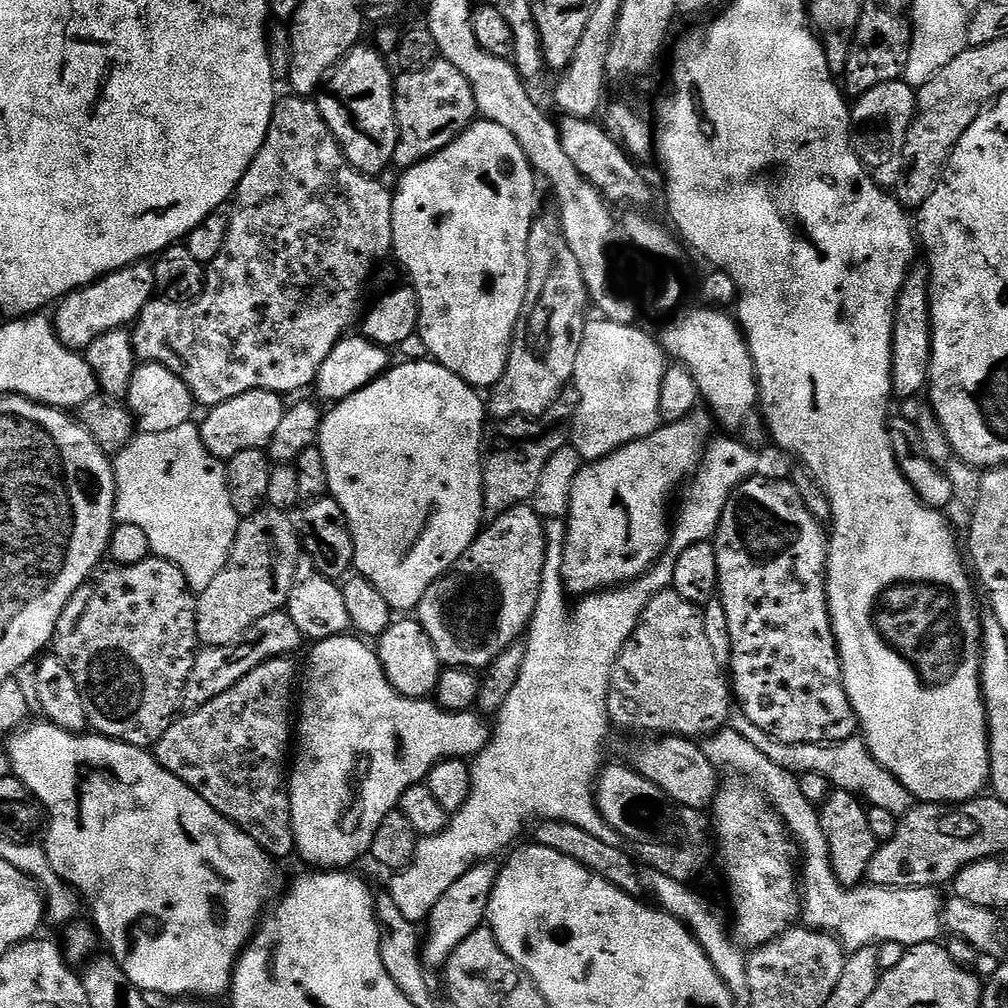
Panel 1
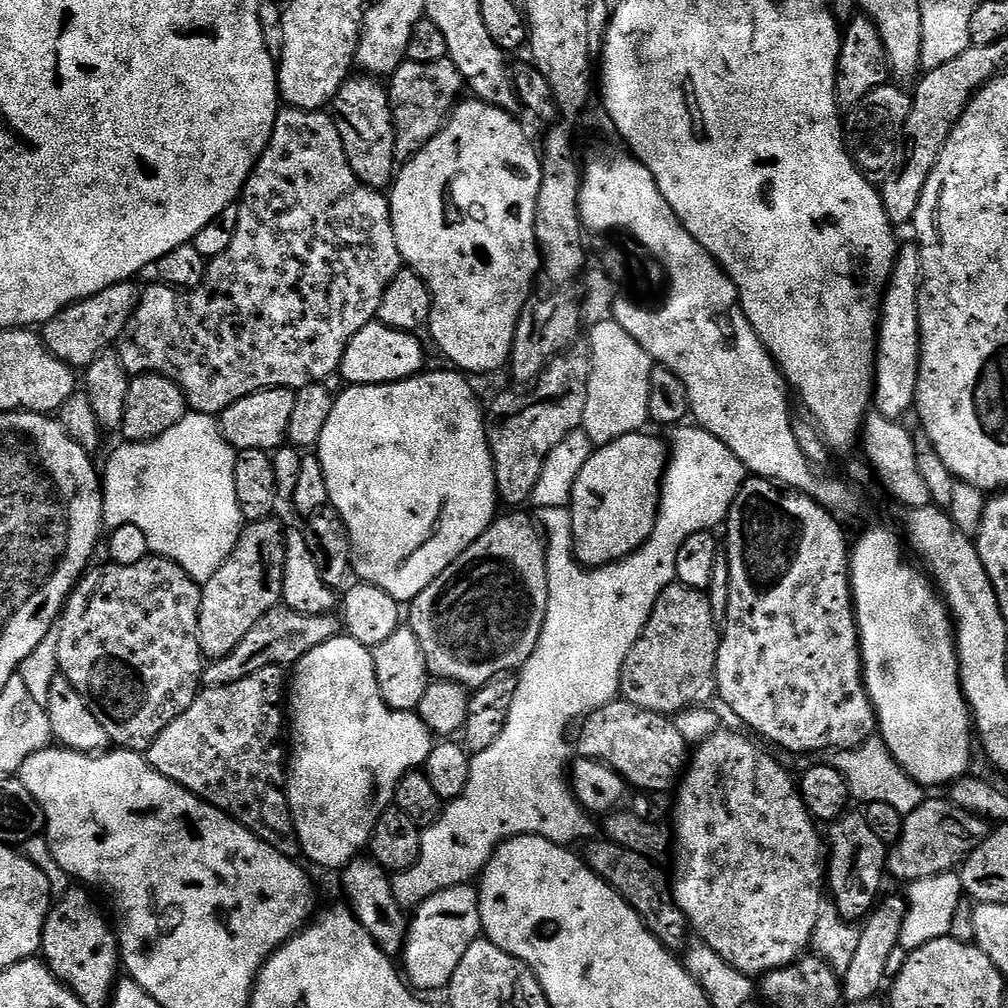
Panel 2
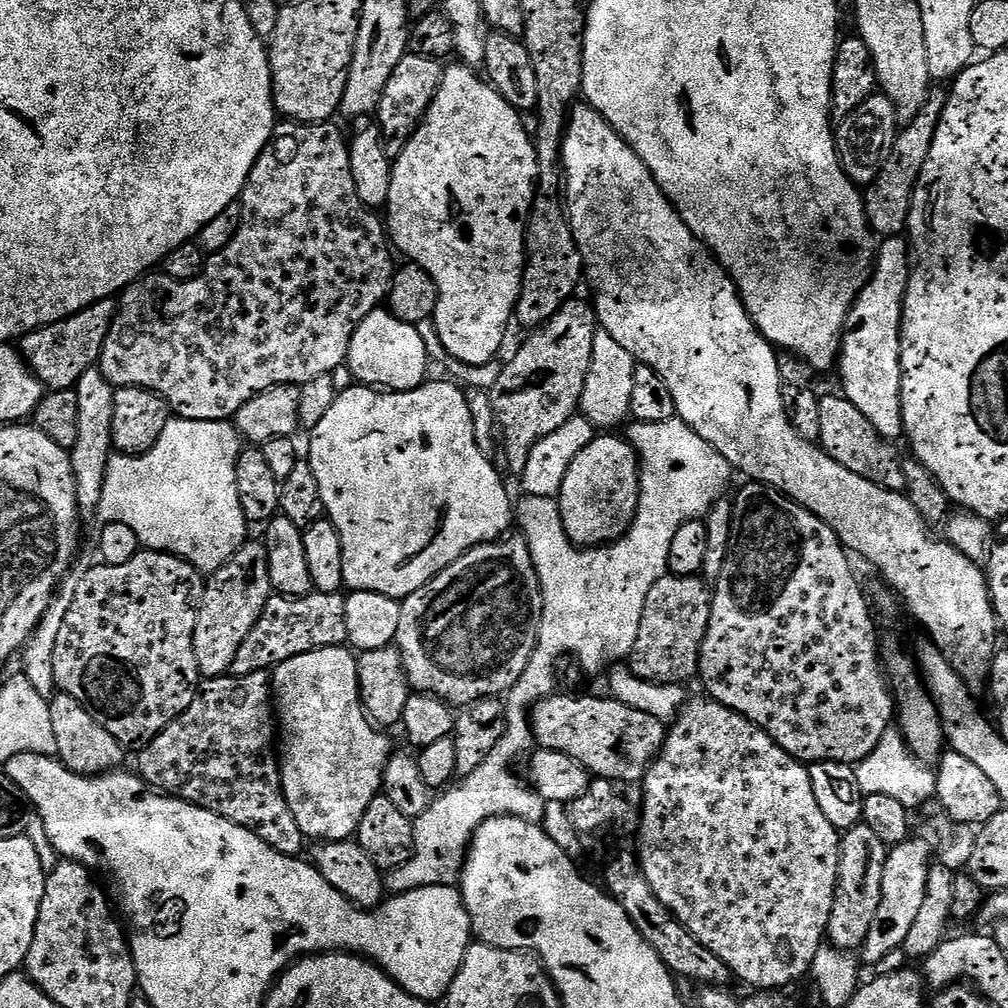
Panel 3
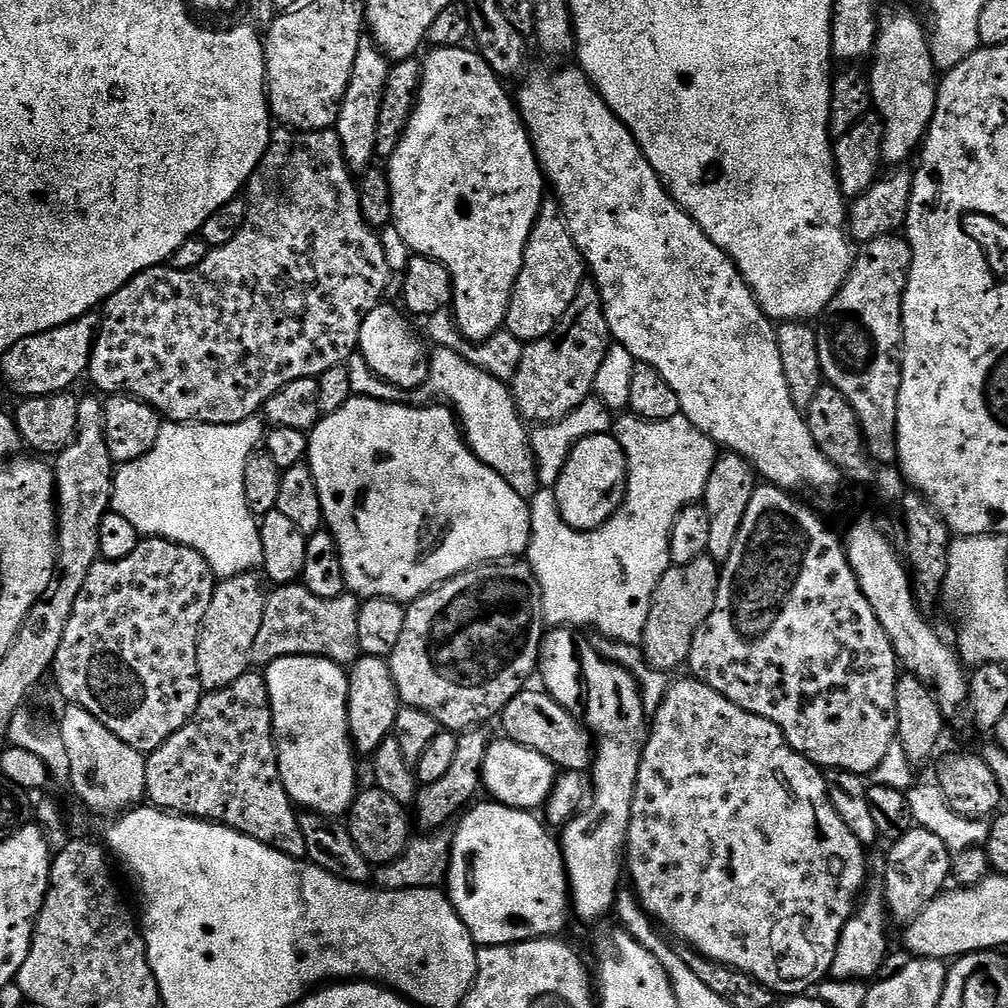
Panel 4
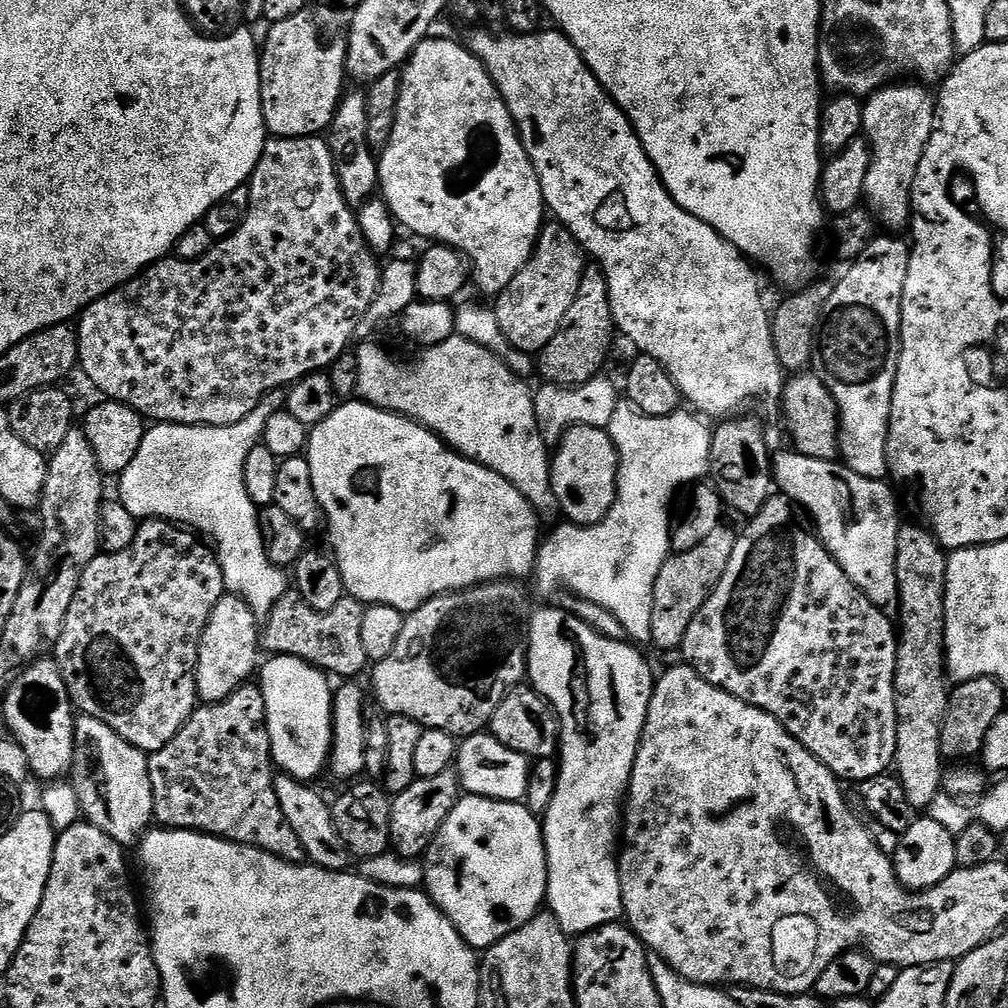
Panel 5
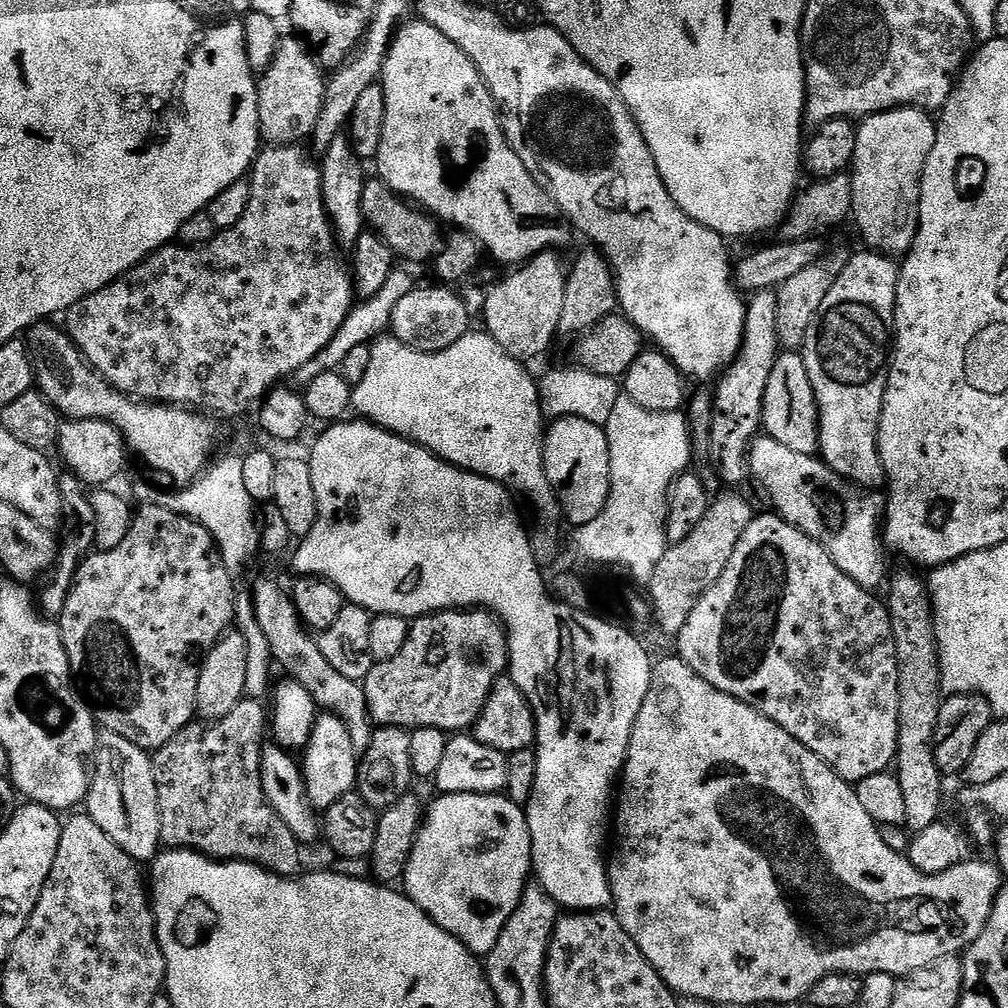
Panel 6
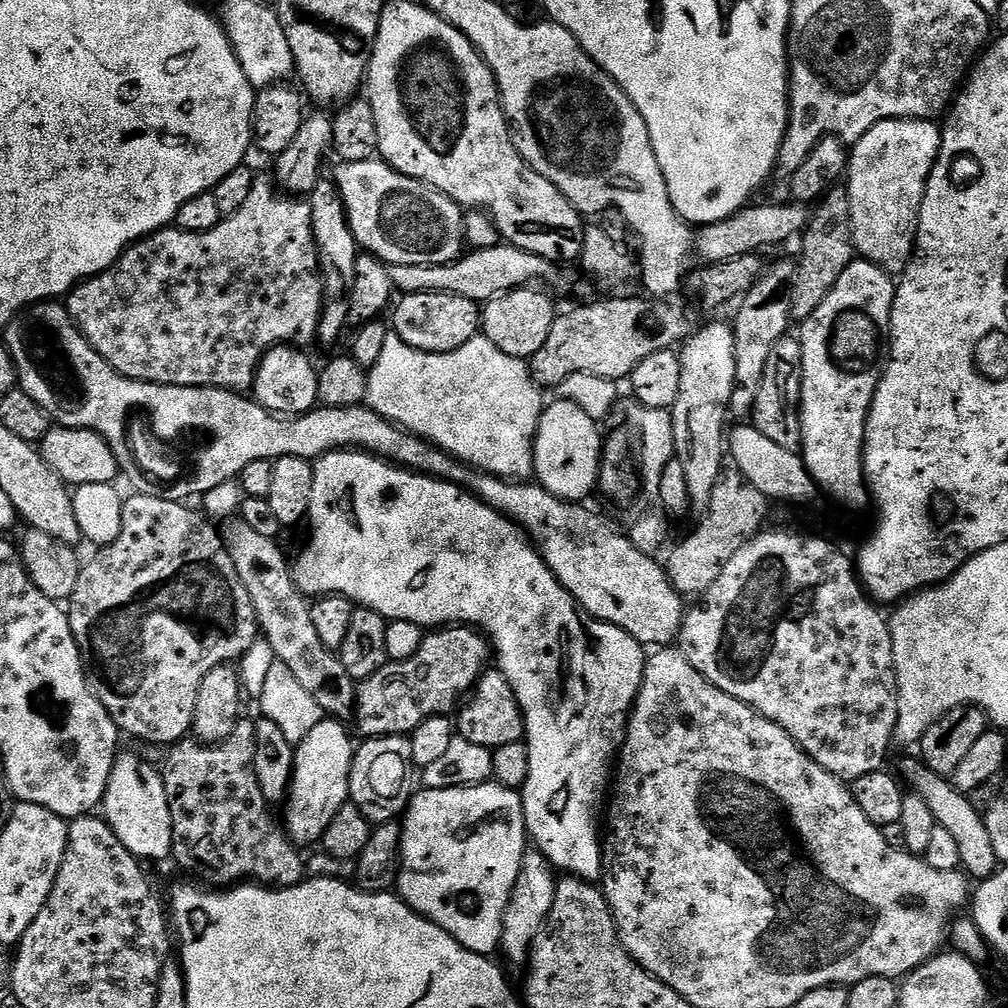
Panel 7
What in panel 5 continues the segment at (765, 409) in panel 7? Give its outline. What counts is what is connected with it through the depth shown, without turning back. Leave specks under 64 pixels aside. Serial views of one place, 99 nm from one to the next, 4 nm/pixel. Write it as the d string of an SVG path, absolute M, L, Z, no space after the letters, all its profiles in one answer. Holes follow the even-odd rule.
M797 372L784 385L784 424L788 427L791 447L806 458L836 460L840 454L840 411L830 390L815 372Z

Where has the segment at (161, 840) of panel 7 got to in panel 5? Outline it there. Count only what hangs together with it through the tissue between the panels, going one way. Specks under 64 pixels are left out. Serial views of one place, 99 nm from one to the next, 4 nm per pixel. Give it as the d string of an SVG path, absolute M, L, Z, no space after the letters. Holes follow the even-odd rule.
M81 715L77 719L76 742L75 775L70 783L77 790L83 819L98 826L98 830L106 830L114 842L135 845L149 831L154 820L154 794L148 777L148 756L110 730L106 722L98 722L98 718L93 716Z

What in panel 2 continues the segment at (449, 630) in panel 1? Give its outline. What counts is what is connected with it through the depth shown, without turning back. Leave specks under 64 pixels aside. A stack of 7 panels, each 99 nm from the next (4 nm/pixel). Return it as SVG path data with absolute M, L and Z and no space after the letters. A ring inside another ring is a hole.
M512 510L507 514L509 516L501 515L493 520L492 525L408 606L408 626L414 630L422 648L429 675L456 681L469 690L481 688L498 673L522 668L534 652L545 624L549 580L541 529L524 510Z

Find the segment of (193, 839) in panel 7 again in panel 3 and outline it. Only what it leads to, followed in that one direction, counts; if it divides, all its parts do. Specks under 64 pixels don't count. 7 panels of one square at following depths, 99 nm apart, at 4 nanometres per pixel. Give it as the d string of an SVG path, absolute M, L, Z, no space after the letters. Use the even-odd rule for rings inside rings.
M268 672L245 676L218 676L203 681L194 702L170 726L163 728L149 744L139 749L136 764L145 784L187 804L210 810L262 838L262 842L278 850L283 856L299 857L306 848L306 837L284 797L280 781L278 748L278 720L274 715L272 678Z

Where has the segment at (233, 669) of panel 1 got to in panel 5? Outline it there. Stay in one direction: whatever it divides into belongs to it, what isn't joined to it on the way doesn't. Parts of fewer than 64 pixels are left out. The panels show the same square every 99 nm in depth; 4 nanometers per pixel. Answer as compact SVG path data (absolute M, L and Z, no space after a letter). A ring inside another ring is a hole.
M288 591L270 610L268 619L263 621L260 634L260 647L272 656L296 656L313 664L325 674L340 678L356 678L356 675L369 667L366 649L362 646L362 614L365 605L353 596L345 595L334 610L319 612L314 606L306 606L295 591Z

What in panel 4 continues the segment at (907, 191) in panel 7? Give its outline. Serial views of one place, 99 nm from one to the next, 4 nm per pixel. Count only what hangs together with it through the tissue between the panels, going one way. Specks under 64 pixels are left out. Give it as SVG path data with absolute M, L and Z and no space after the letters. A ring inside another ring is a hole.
M885 7L878 16L870 87L875 115L884 122L884 164L900 166L917 155L936 109L938 72L932 62L930 36L904 8Z

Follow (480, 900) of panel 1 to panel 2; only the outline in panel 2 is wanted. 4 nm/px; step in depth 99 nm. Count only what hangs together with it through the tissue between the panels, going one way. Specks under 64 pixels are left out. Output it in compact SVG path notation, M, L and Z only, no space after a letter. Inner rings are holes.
M471 883L436 892L417 904L404 934L402 968L407 983L421 993L432 992L435 988L447 989L454 978L454 970L458 970L458 962L462 962L462 954L470 950L481 932L480 893Z

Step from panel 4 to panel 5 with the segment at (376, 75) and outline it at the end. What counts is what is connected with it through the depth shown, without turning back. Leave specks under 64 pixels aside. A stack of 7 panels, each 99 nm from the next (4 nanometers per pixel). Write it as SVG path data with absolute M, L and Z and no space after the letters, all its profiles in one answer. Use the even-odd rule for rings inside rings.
M363 91L351 92L340 97L340 105L336 108L326 139L334 158L342 194L348 205L359 206L377 195L380 165L377 153L366 142L366 95Z

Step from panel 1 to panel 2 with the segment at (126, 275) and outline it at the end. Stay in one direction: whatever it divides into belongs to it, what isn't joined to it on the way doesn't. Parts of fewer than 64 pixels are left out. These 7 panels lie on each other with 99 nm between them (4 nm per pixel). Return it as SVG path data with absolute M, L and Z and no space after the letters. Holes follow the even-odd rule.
M132 282L115 284L106 290L102 290L102 294L94 294L82 302L72 304L54 318L50 318L50 322L42 325L42 339L44 345L50 350L50 354L54 354L54 358L66 362L73 370L83 370L90 366L90 362L94 362L94 358L98 358L102 353L109 351L119 340L122 330L126 330L126 322L130 322L132 311L136 309L136 302L140 299L141 289L135 288L134 285L135 283Z

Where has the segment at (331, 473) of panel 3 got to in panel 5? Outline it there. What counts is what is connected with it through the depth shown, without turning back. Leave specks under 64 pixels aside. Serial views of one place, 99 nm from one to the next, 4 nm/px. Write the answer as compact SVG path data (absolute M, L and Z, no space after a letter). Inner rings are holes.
M344 402L335 408L322 423L315 425L308 434L306 459L310 462L310 478L314 478L314 494L318 494L318 502L323 523L328 528L328 540L332 543L331 555L342 574L344 591L355 600L367 606L370 604L385 604L394 606L398 611L409 614L422 607L428 600L449 592L460 592L477 584L488 584L492 581L523 581L523 576L531 577L536 566L536 553L542 543L542 521L536 511L514 490L506 478L494 474L486 466L468 460L449 448L439 436L393 412L376 408L363 402Z

